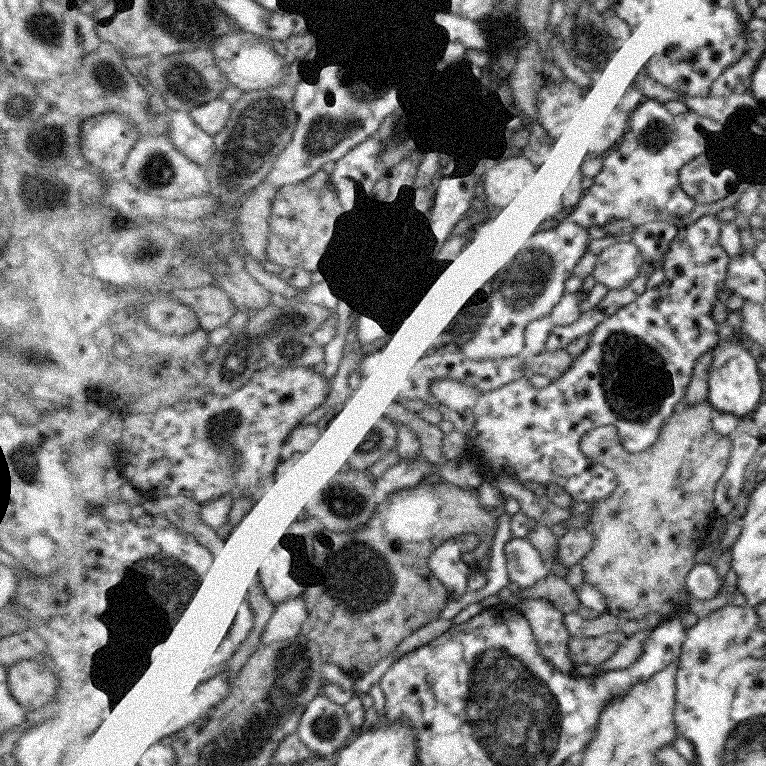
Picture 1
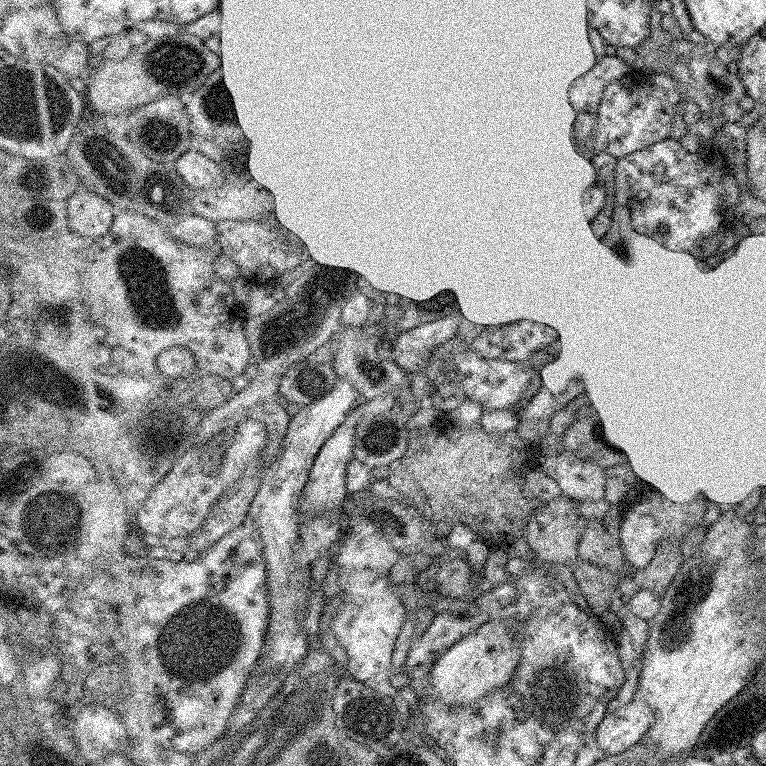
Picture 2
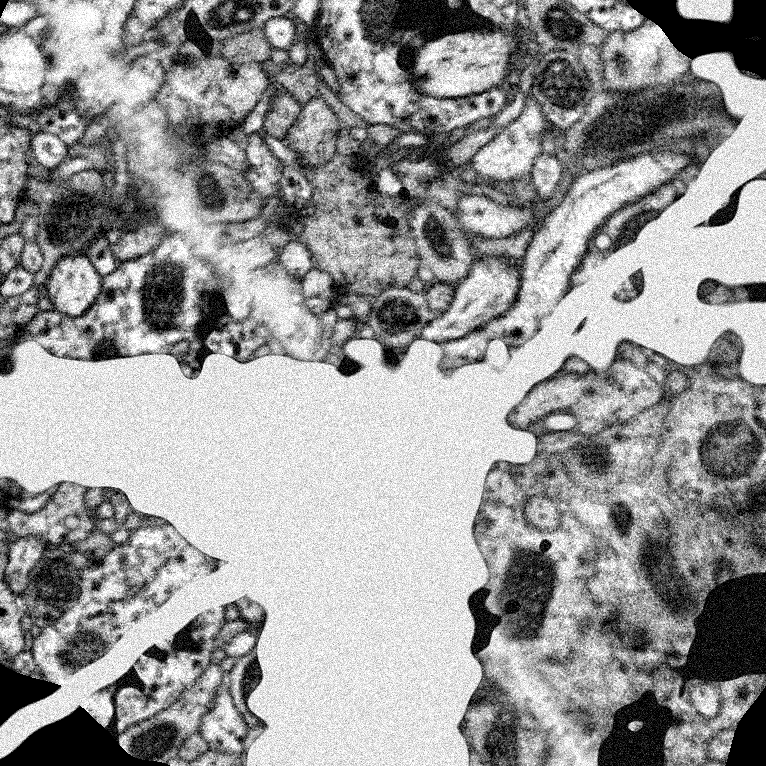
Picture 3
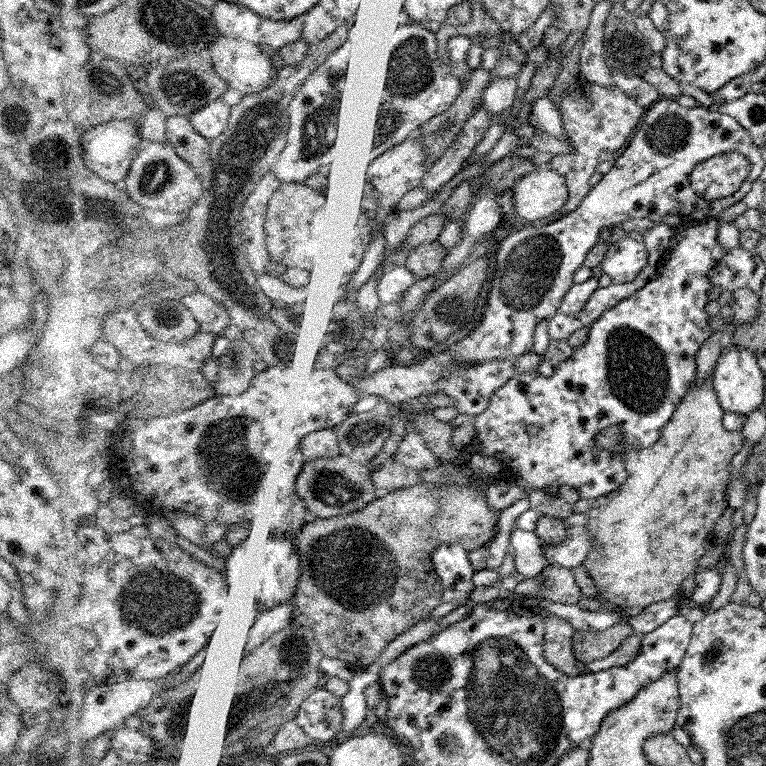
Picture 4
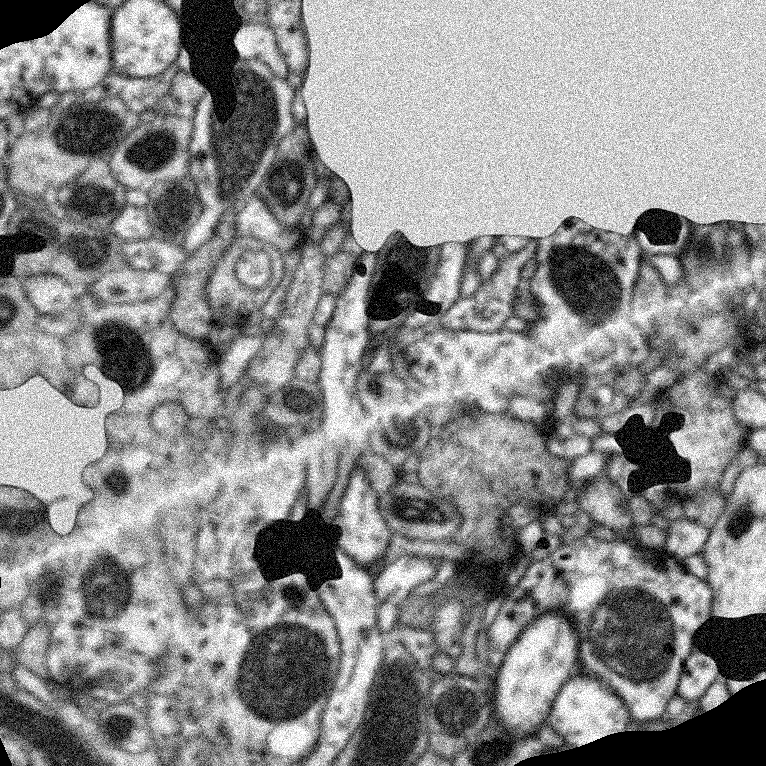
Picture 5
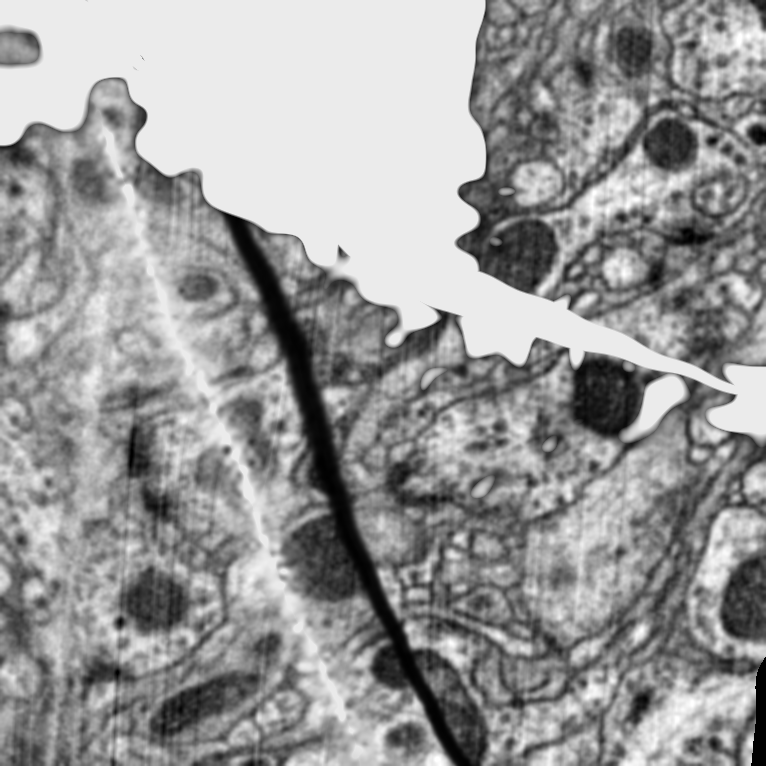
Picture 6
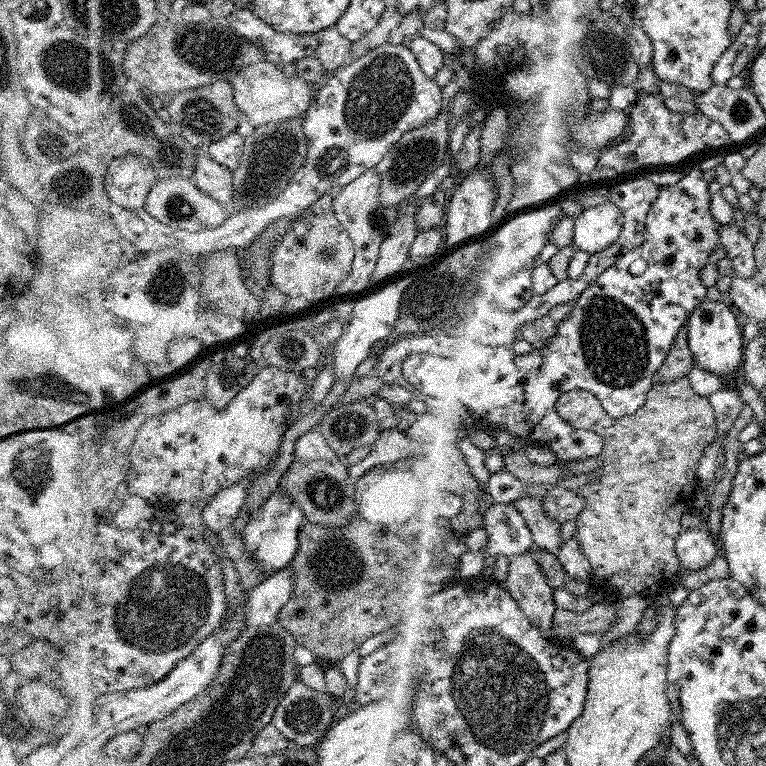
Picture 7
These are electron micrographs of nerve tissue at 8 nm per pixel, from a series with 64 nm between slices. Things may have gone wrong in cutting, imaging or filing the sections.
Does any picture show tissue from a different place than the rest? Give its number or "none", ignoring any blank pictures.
none

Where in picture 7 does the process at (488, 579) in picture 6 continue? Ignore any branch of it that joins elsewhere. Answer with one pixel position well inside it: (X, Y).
(562, 505)

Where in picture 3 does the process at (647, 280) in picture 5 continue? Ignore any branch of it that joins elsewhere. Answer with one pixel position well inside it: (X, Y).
(145, 238)

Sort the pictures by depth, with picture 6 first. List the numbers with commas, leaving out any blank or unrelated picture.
6, 4, 1, 7, 5, 3, 2

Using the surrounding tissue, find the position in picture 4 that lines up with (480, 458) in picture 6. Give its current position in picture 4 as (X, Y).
(538, 439)

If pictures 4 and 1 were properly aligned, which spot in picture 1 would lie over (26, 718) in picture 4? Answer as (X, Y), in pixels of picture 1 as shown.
(26, 708)

